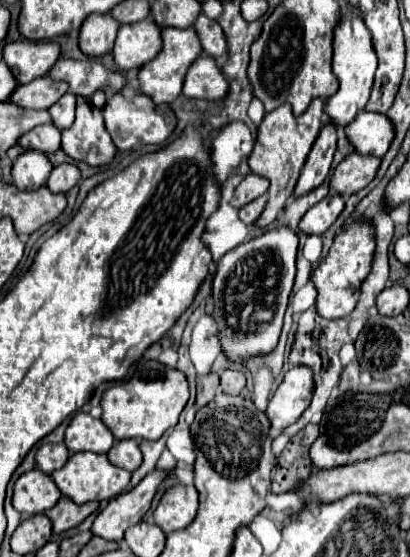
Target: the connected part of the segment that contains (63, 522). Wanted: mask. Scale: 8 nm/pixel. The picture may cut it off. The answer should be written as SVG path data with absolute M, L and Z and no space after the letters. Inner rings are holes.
M61 497L55 507L45 511L45 515L53 523L53 533L63 533L63 531L69 531L69 529L77 527L85 517L89 517L97 509L99 509L99 501L77 505L69 497Z

